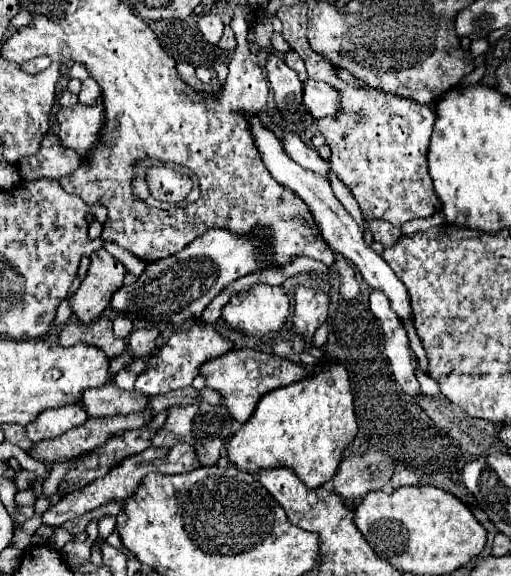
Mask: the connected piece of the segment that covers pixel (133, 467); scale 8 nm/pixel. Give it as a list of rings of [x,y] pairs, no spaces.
[[[175,444],[173,448],[149,448],[137,456],[131,456],[129,460],[123,460],[117,468],[113,468],[113,472],[109,472],[107,476],[95,480],[89,484],[89,488],[83,488],[81,492],[73,492],[73,496],[65,496],[61,498],[61,502],[57,506],[49,506],[49,510],[43,514],[43,524],[49,526],[61,526],[67,520],[73,520],[89,510],[103,506],[111,500],[115,502],[123,502],[127,500],[127,496],[131,496],[135,492],[135,488],[139,486],[141,478],[149,472],[161,472],[161,474],[181,474],[181,472],[191,472],[195,468],[199,468],[201,462],[197,458],[197,450],[189,444]]]

